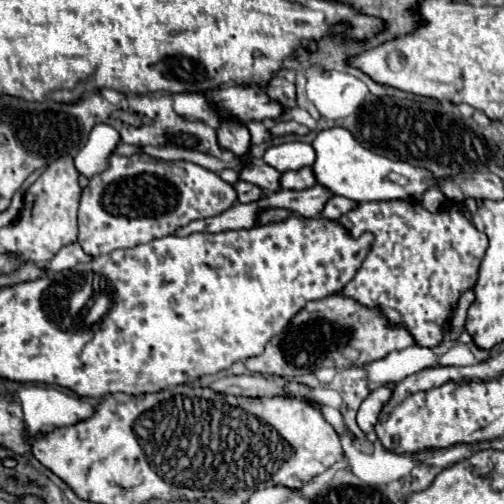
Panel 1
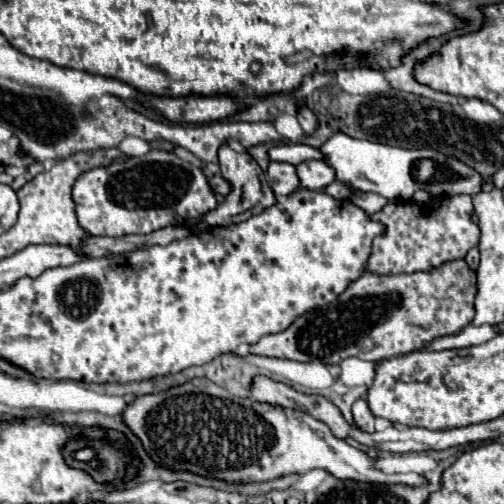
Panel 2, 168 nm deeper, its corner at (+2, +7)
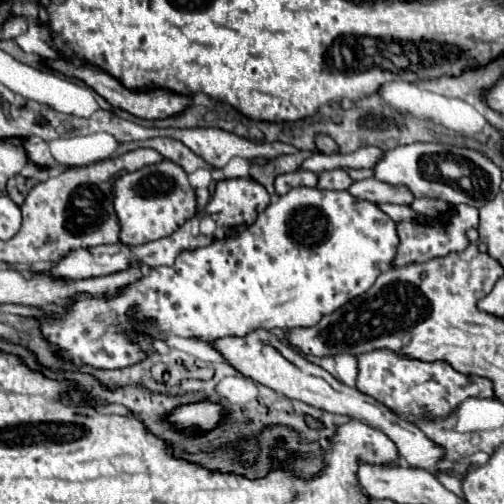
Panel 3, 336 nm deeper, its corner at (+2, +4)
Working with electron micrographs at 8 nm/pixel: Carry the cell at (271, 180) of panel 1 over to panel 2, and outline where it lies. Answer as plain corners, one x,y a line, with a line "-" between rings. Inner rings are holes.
270,162
268,178
272,182
272,190
274,190
276,196
288,196
288,194
292,194
300,186
296,168
292,164

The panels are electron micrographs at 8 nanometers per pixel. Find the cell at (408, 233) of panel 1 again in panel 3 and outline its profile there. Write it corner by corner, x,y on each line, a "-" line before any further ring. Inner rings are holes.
458,205
458,211
454,211
450,217
438,217
430,219
430,223
422,221
402,221
396,223
396,231
400,237
398,251
392,259
392,267
404,267
412,263
426,263
436,257
444,257
454,251
464,251
470,245
470,239
466,237
466,231
478,225
478,209
470,205

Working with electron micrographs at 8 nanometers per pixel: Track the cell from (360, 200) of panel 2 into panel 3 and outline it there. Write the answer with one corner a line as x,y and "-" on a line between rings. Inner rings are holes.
378,203
378,207
392,219
392,221
410,221
418,219
418,215
408,205
394,205
394,203

